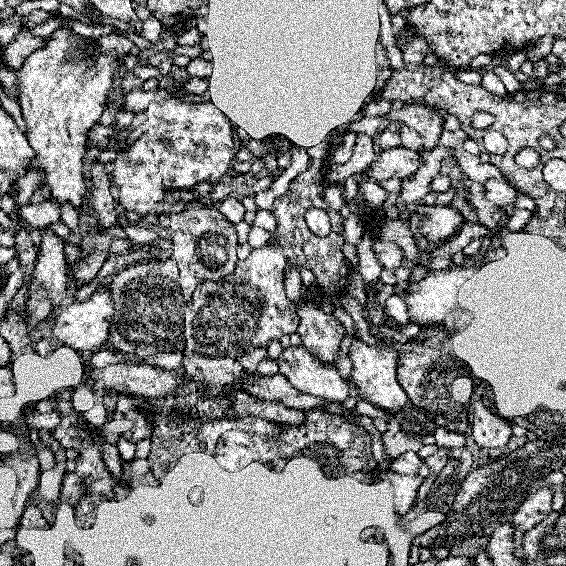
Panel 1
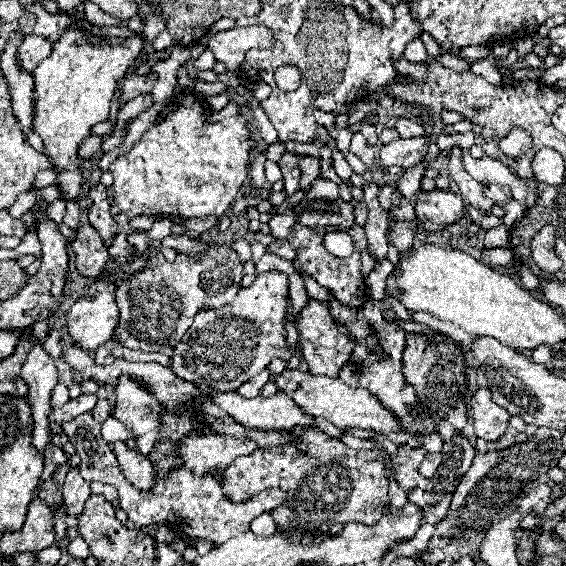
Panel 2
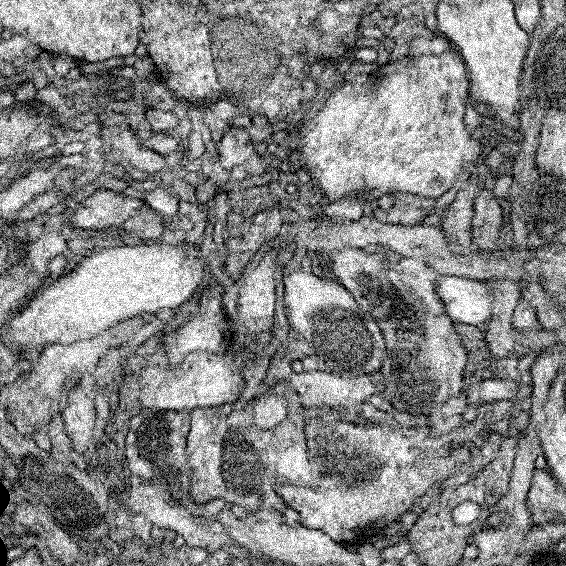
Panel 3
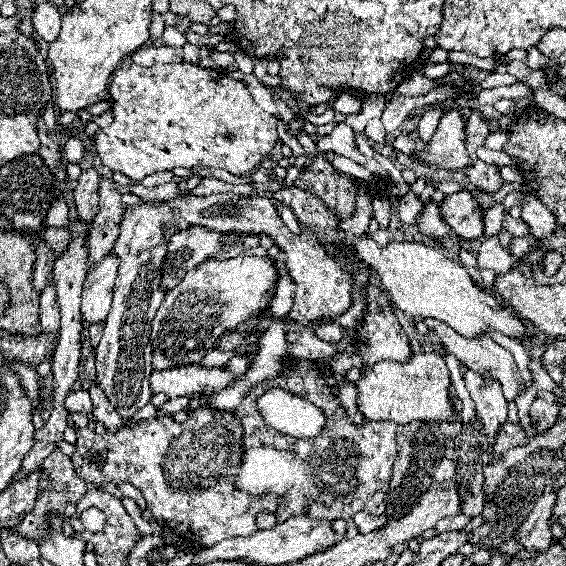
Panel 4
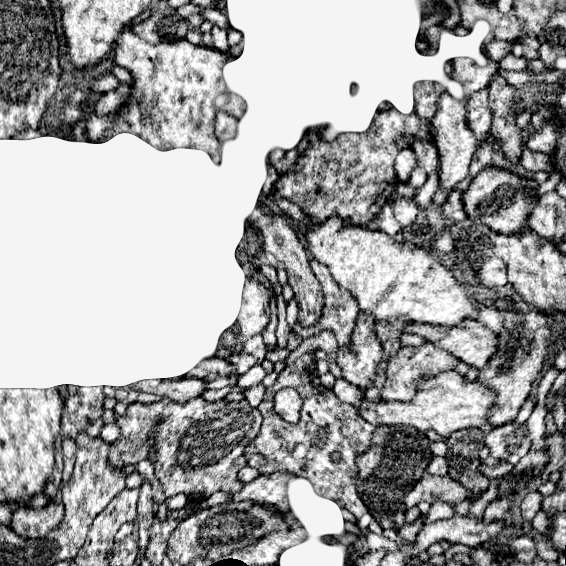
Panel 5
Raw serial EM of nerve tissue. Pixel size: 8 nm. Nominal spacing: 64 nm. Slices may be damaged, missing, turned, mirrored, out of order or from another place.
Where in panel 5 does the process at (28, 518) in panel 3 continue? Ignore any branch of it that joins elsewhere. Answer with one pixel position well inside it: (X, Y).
(562, 501)

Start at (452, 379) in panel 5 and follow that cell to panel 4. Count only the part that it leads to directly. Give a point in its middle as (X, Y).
(425, 388)

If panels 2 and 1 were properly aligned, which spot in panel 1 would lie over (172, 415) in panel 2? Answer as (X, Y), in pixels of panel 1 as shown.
(178, 414)

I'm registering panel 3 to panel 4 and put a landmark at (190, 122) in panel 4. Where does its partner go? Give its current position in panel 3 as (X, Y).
(386, 129)

